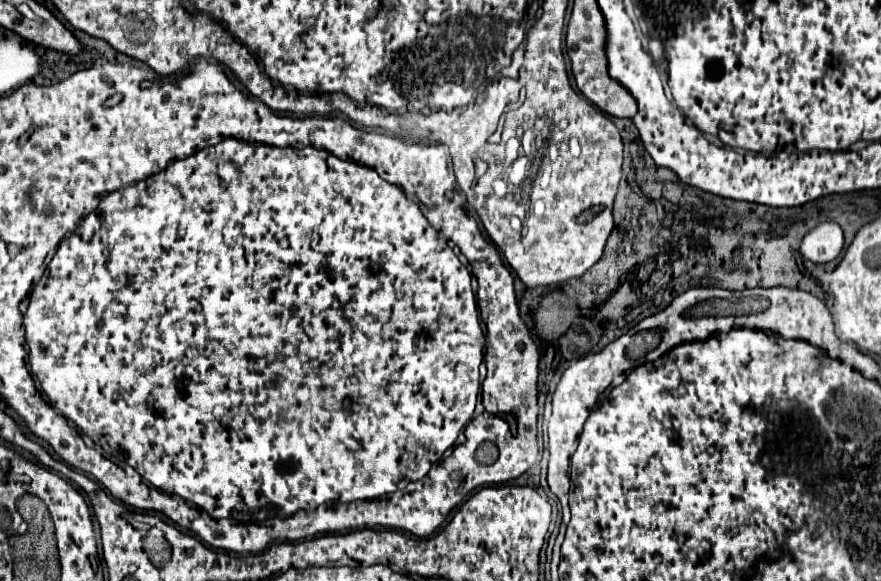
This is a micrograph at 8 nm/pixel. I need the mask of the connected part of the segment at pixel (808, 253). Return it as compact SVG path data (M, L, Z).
M821 222L803 236L799 252L815 264L825 264L825 262L835 260L841 254L843 242L845 240L843 240L843 232L839 224Z

